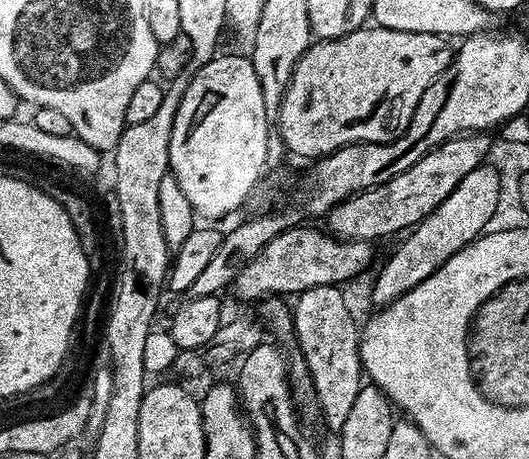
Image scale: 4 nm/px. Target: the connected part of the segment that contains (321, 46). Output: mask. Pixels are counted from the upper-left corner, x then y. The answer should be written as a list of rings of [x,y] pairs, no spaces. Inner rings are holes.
[[[364,26],[355,30],[354,33],[347,34],[346,37],[341,37],[338,40],[323,40],[313,42],[309,49],[302,54],[301,60],[294,68],[293,77],[290,80],[289,88],[286,90],[285,97],[282,99],[281,110],[279,113],[279,121],[281,127],[279,133],[282,142],[290,153],[293,152],[297,156],[309,156],[308,158],[320,158],[331,154],[335,150],[339,150],[348,144],[384,144],[391,140],[396,140],[405,127],[413,120],[415,110],[419,106],[419,98],[427,90],[427,86],[431,86],[449,71],[454,59],[455,48],[446,37],[436,36],[435,34],[411,34],[403,30],[387,30],[376,26]]]

